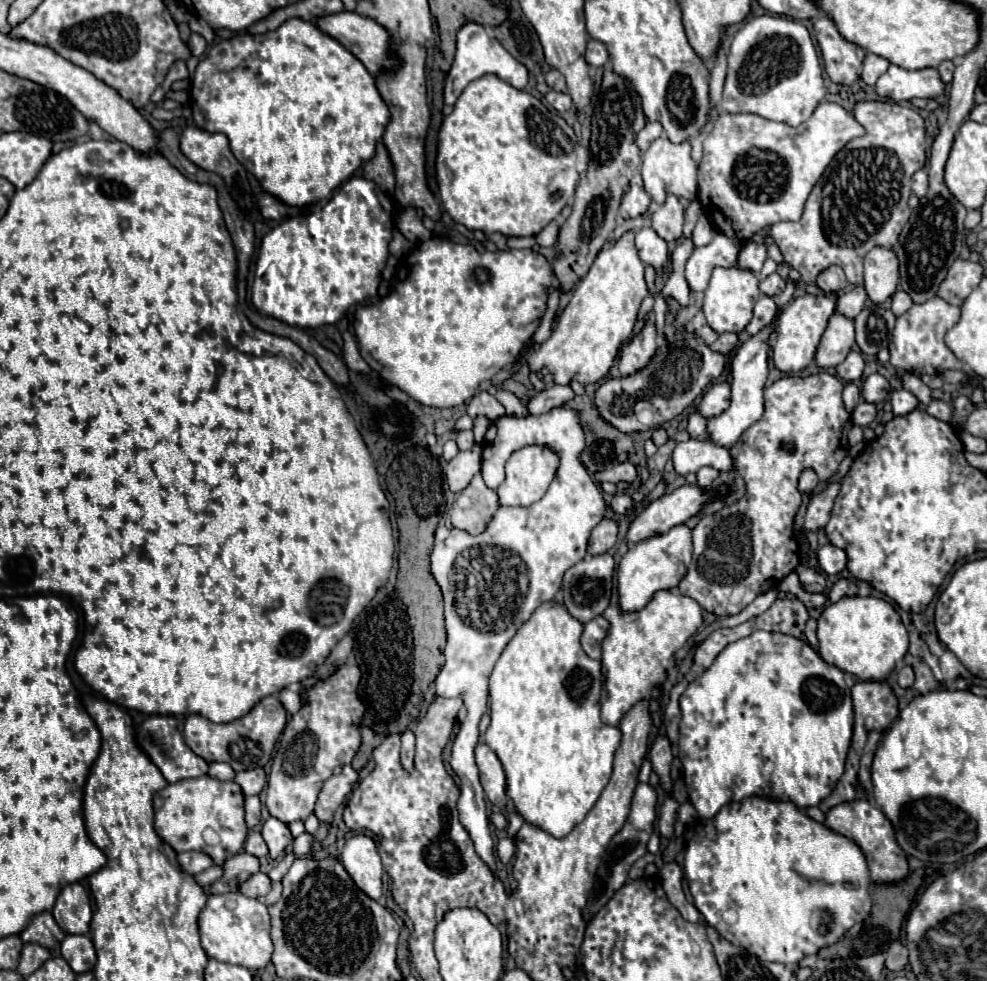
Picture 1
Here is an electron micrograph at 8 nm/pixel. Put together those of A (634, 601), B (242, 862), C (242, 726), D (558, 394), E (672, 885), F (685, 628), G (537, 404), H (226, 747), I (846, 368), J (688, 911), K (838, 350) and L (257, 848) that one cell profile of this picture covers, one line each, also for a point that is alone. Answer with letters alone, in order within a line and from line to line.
A
B
C H
D G
E J
F
I
K
L

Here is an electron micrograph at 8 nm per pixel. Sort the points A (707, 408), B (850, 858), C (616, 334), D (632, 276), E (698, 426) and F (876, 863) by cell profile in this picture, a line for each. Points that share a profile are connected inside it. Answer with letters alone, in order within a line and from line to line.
A
B
C D
E
F

